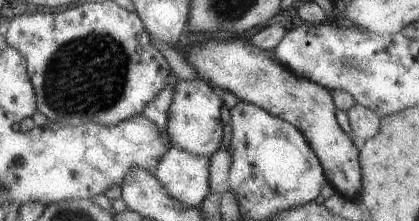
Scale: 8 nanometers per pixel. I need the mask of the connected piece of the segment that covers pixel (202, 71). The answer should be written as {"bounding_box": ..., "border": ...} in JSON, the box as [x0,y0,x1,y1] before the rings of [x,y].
{"bounding_box":[184,37,361,202],"border":[[[237,37],[226,41],[209,39],[193,44],[184,60],[209,86],[228,90],[240,101],[254,104],[292,124],[319,159],[326,182],[335,192],[356,202],[361,184],[358,148],[348,130],[337,122],[337,108],[328,89],[293,74],[277,62],[273,51],[261,50],[248,40]]]}

